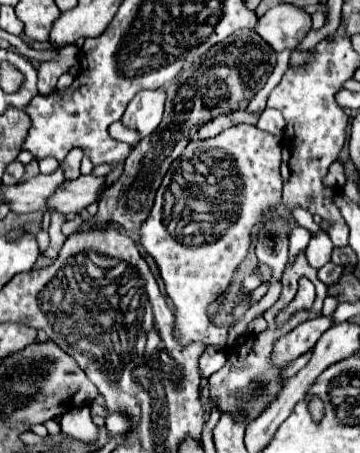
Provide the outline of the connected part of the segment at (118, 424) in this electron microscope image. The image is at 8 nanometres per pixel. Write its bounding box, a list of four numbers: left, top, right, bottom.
[105,413,129,437]

